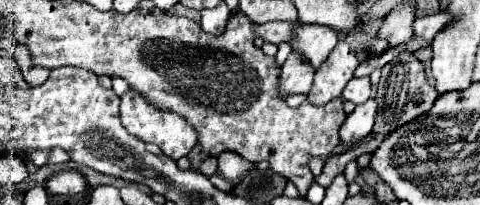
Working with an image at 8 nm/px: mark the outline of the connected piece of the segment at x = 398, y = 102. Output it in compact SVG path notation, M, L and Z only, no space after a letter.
M402 53L398 55L394 61L390 61L384 69L382 69L382 77L380 77L380 83L378 83L378 89L376 89L376 95L374 99L378 101L378 113L376 113L376 123L374 123L374 129L372 129L372 135L374 139L364 143L364 145L356 145L352 147L350 151L342 153L342 155L334 155L328 159L324 171L320 177L316 177L316 183L320 183L322 187L328 187L334 177L344 171L346 163L364 155L364 153L374 153L374 149L378 149L378 145L390 135L394 133L398 127L410 123L412 119L416 119L418 115L426 113L432 109L434 101L438 99L438 93L436 89L426 81L424 77L424 65L414 57L414 53Z

